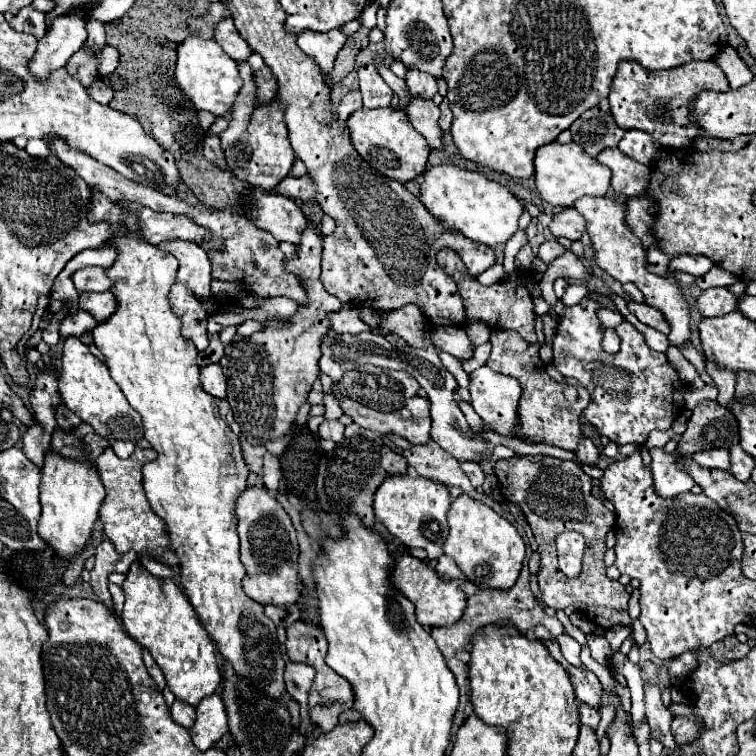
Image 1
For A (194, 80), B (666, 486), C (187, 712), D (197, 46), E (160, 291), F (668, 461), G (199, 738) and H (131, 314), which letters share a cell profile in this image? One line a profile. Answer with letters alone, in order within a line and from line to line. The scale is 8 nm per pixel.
A D
B F
C
E H
G

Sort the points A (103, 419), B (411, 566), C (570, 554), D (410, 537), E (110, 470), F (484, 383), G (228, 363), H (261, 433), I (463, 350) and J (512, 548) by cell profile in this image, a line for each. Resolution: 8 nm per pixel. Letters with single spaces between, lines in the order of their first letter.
A
B
C
D
E
F
G H
I
J

